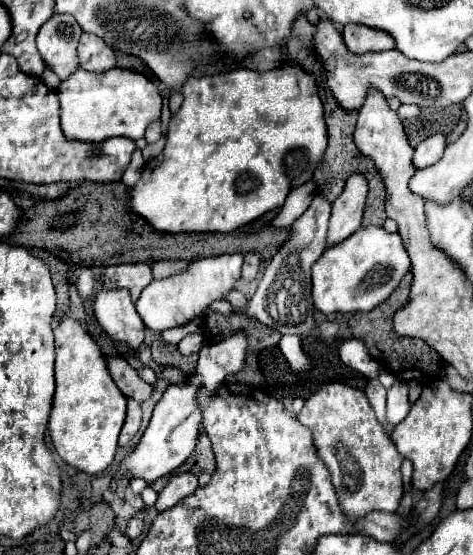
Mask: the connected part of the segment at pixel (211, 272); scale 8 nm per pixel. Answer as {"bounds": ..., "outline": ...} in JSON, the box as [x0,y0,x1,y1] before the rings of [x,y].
{"bounds":[137,255,243,331],"outline":[[[219,255],[209,259],[199,259],[189,263],[189,267],[181,273],[175,273],[171,277],[151,281],[147,289],[143,289],[137,305],[137,313],[141,315],[143,323],[153,331],[165,331],[173,327],[183,327],[191,323],[195,317],[209,311],[209,307],[215,301],[221,301],[229,295],[229,291],[235,289],[237,281],[241,279],[241,267],[243,267],[243,255]]]}

